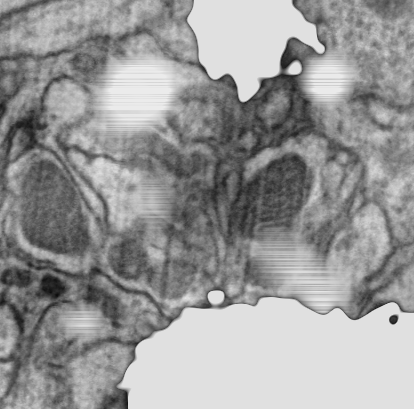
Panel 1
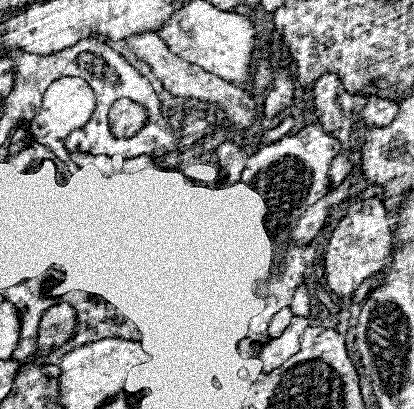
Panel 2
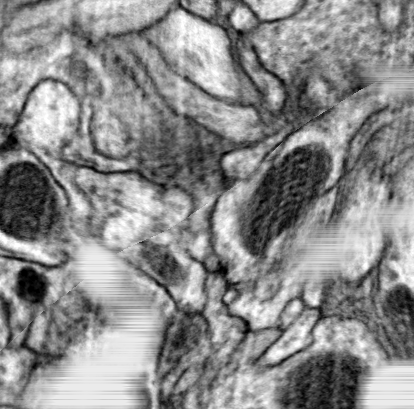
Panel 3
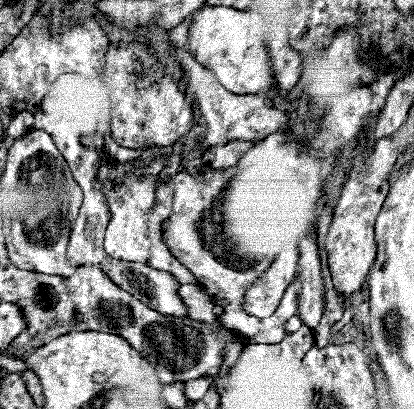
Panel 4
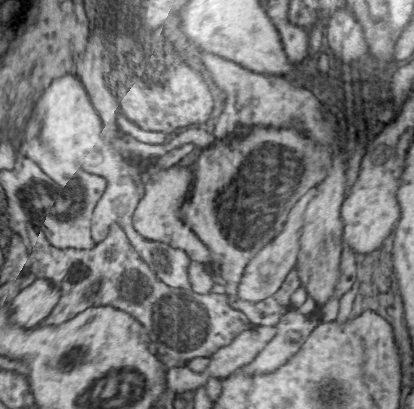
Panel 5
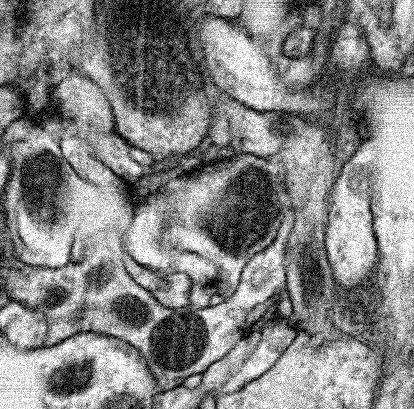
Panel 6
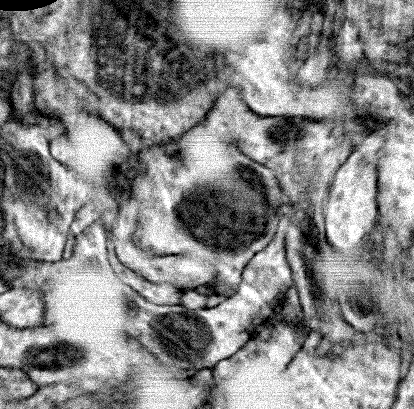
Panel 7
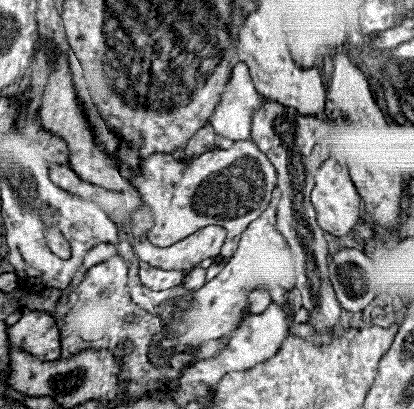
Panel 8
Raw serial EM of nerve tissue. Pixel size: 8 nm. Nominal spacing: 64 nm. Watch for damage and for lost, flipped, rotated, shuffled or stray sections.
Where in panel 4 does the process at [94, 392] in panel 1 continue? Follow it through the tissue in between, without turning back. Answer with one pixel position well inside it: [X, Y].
[79, 367]

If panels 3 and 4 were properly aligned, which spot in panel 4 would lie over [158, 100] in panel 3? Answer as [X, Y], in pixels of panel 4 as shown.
[173, 91]

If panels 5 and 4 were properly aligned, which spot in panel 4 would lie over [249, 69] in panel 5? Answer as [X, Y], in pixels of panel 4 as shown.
[241, 95]

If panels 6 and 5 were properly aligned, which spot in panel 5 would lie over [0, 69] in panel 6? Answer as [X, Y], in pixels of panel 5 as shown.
[0, 59]

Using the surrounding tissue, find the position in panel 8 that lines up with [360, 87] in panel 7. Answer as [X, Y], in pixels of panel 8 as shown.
[337, 83]

